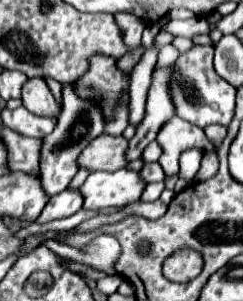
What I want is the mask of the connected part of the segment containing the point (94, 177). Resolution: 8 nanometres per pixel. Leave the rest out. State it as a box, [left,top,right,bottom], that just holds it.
[80,169,146,209]

